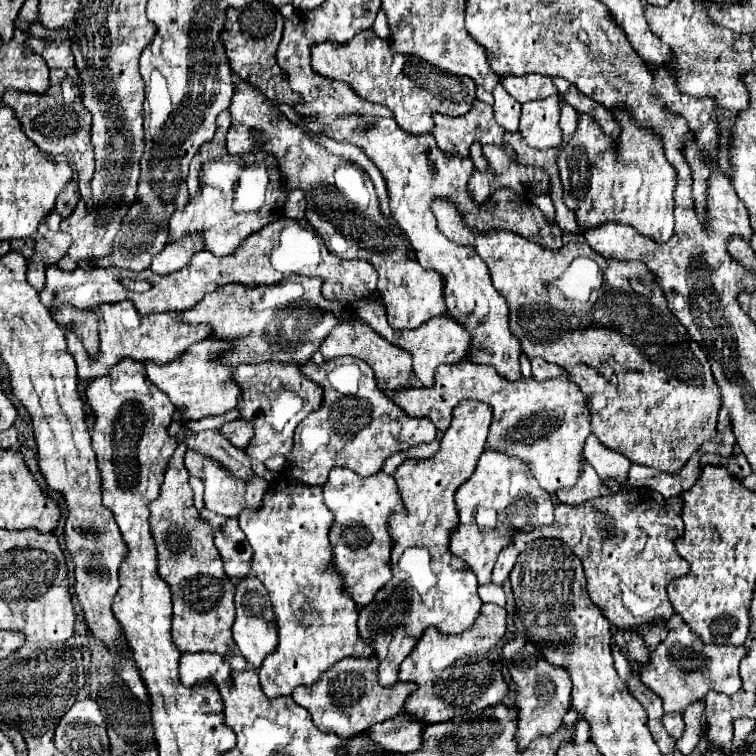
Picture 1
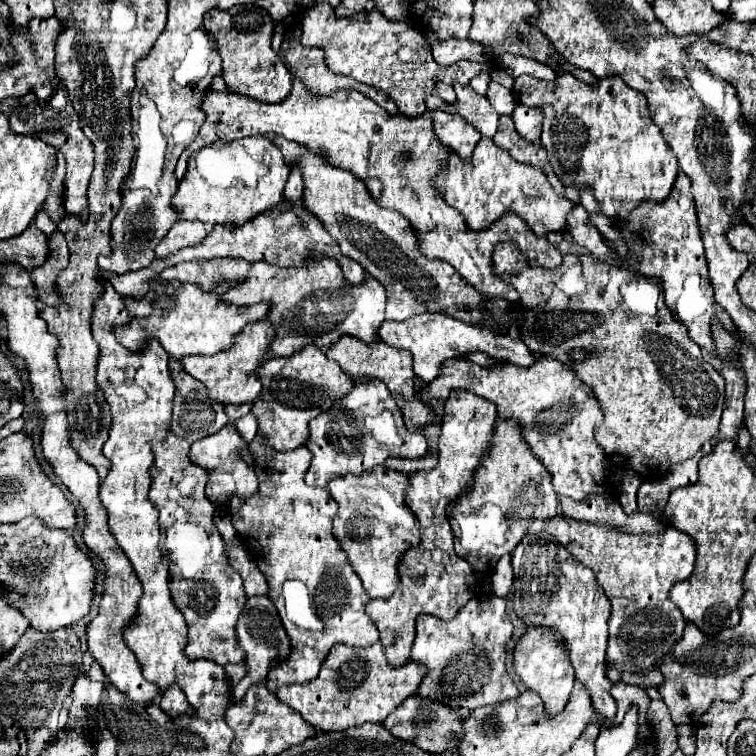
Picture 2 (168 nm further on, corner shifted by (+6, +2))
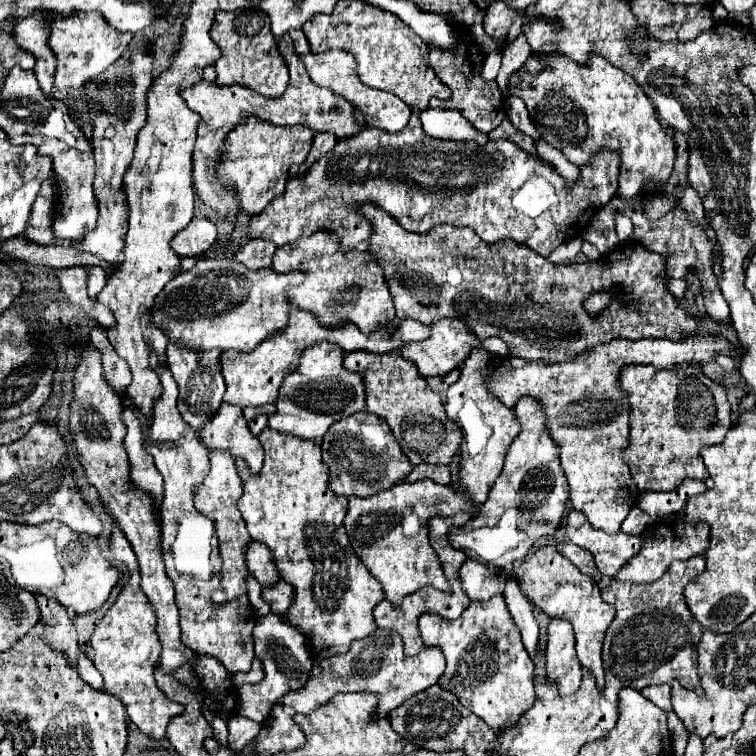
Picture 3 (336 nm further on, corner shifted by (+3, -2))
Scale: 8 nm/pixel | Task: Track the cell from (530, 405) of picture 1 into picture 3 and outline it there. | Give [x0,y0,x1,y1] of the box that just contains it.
[485,335,733,533]

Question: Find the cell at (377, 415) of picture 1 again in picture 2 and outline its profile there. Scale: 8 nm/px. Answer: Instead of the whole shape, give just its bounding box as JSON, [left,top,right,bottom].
[306,379,428,487]

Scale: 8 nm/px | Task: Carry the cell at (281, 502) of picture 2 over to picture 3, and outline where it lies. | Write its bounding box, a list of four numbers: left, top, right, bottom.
[235,427,383,659]

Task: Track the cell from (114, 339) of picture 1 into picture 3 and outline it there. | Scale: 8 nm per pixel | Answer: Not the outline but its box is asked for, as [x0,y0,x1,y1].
[149,259,303,351]

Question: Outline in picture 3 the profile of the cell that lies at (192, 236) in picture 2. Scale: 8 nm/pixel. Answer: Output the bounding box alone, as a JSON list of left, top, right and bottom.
[171,219,217,257]

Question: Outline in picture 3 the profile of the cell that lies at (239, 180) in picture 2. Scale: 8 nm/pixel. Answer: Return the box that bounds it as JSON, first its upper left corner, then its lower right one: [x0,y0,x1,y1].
[215,117,313,215]

